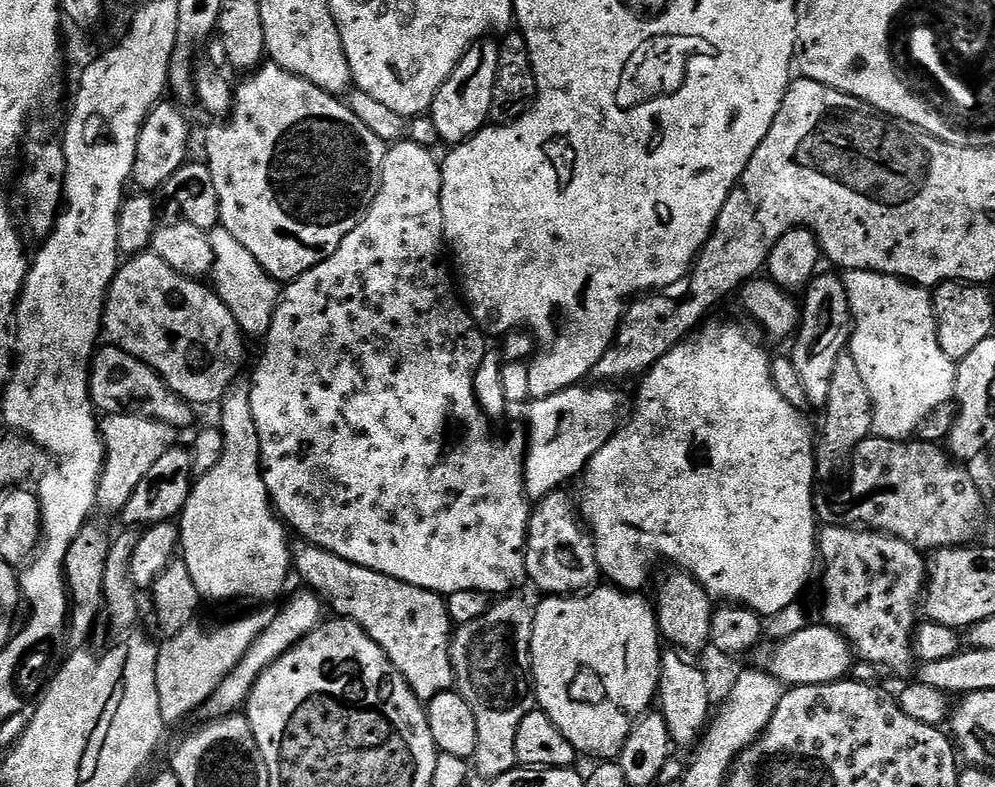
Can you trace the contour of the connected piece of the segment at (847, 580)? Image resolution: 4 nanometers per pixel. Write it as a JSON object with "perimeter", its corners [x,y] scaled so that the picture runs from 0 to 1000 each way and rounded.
{"perimeter":[[[828,668],[823,672],[822,676],[822,706],[823,710],[826,713],[826,722],[828,717],[828,783],[826,783],[827,792],[831,793],[833,798],[837,798],[839,803],[844,803],[851,811],[853,818],[856,821],[857,830],[867,842],[875,844],[879,846],[881,850],[887,851],[887,849],[893,849],[896,854],[913,854],[917,849],[917,839],[919,840],[919,809],[921,807],[921,799],[923,797],[923,787],[921,788],[921,778],[923,783],[923,774],[926,771],[927,767],[927,759],[930,756],[931,752],[931,738],[933,734],[933,724],[931,720],[931,706],[926,698],[920,696],[919,694],[915,694],[911,689],[907,689],[903,684],[898,684],[897,681],[891,681],[888,676],[878,676],[875,675],[867,668],[861,668],[858,671],[845,671],[843,668]]]}

